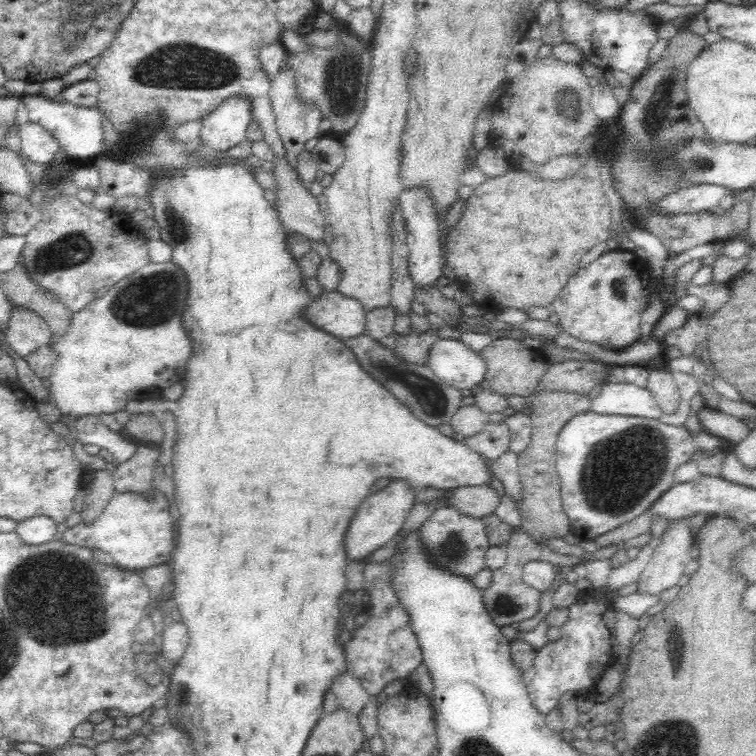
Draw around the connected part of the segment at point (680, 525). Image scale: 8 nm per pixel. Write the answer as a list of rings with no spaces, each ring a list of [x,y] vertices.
[[[687,519],[670,520],[660,536],[659,544],[652,554],[652,560],[647,564],[647,568],[638,578],[638,593],[660,595],[664,590],[668,590],[678,583],[685,575],[686,565],[691,562],[691,552],[694,549],[696,537],[692,535],[690,523]]]

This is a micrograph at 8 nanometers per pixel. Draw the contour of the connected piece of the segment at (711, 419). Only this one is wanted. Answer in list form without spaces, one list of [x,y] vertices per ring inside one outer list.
[[[702,408],[696,412],[696,417],[700,421],[702,431],[708,431],[712,436],[727,438],[734,443],[745,439],[752,429],[748,429],[740,420],[718,409]]]

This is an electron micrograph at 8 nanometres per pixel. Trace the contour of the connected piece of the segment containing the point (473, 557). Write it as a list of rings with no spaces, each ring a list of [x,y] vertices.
[[[438,508],[420,527],[420,537],[430,559],[452,573],[471,580],[485,568],[485,555],[491,545],[484,524],[478,518],[460,514],[453,508]]]

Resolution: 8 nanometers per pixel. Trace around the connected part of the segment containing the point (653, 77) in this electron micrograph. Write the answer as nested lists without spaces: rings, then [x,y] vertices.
[[[686,27],[678,30],[678,35],[670,40],[670,46],[658,62],[651,64],[630,86],[630,99],[616,118],[620,124],[622,146],[610,161],[613,190],[618,193],[625,212],[630,213],[633,224],[658,237],[665,245],[668,257],[745,231],[749,226],[750,202],[755,193],[755,188],[736,191],[731,213],[722,216],[708,211],[661,214],[650,209],[655,208],[655,204],[666,195],[698,184],[684,180],[684,173],[678,167],[673,150],[678,145],[685,147],[694,137],[706,142],[711,140],[694,110],[688,105],[685,88],[688,68],[706,46],[702,36],[696,36]]]

